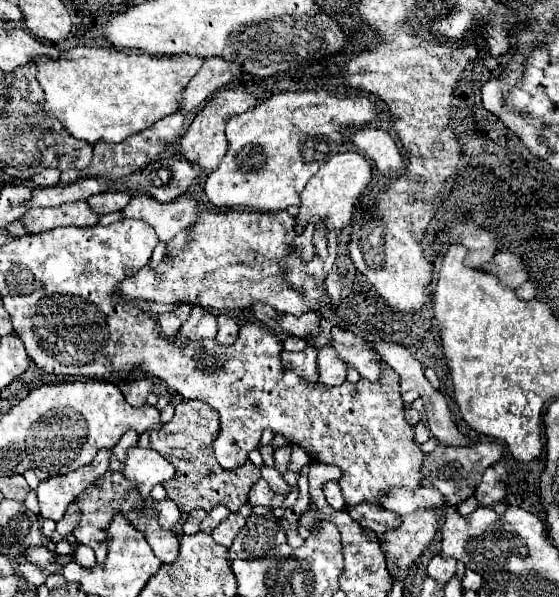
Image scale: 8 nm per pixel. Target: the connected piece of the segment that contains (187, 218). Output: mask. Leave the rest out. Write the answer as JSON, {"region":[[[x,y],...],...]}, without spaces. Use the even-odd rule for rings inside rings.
{"region":[[[192,192],[182,194],[178,200],[162,204],[146,194],[136,194],[124,208],[124,218],[138,218],[148,222],[160,242],[170,242],[178,232],[192,226],[202,212],[200,202]]]}

